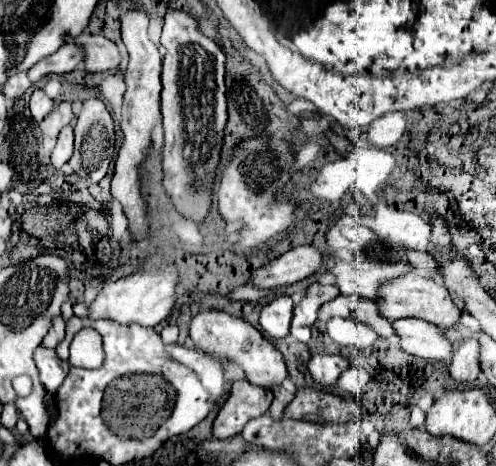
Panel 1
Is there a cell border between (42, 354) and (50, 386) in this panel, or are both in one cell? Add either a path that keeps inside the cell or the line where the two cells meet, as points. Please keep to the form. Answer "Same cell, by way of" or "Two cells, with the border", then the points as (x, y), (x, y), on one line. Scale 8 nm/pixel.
Same cell, by way of (46, 370)

